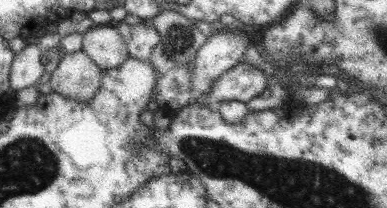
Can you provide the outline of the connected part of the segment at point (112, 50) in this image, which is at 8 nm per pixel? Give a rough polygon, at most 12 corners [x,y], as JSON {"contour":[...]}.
{"contour":[[115,27],[83,35],[82,52],[99,68],[117,68],[130,57]]}

